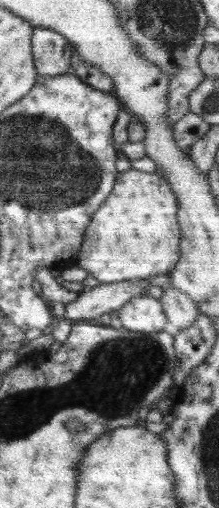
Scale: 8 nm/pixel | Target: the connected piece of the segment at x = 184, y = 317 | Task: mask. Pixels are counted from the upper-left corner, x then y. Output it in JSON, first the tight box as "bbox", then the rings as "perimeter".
{"bbox":[160,284,201,337],"perimeter":[[[167,284],[164,290],[165,294],[160,301],[167,317],[167,328],[165,330],[174,337],[177,333],[181,333],[183,329],[191,327],[193,321],[201,313],[197,303],[180,293],[177,287]]]}

